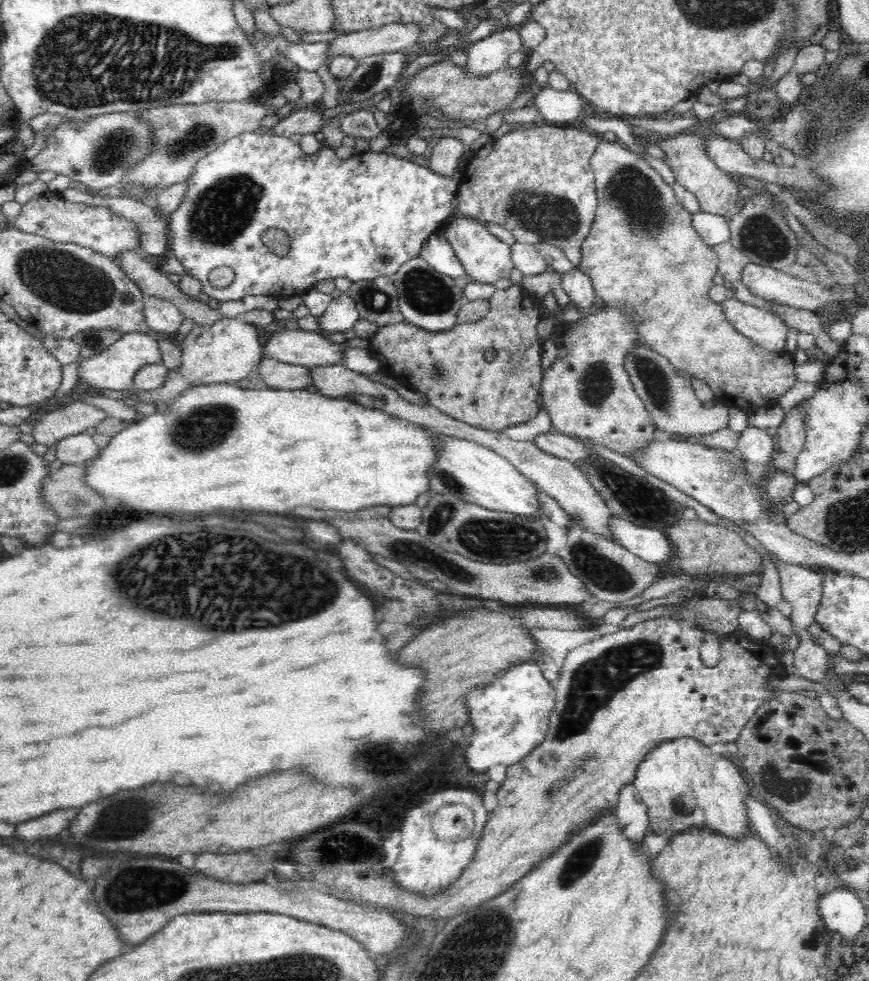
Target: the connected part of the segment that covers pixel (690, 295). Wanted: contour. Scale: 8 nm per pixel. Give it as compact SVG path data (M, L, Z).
M601 140L590 166L598 206L592 230L583 242L583 260L577 267L590 277L597 301L622 306L634 313L645 345L666 357L680 371L706 382L727 408L735 406L750 414L763 410L768 402L778 404L778 398L796 384L793 356L784 351L764 350L736 332L721 310L721 302L708 297L719 260L711 246L697 235L693 214L678 202L674 189L634 148L626 147L617 140Z

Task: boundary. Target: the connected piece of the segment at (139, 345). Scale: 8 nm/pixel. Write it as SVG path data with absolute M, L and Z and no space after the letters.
M132 332L118 338L104 352L90 358L79 359L78 378L96 389L127 390L133 386L133 380L140 370L152 364L163 364L163 353L159 341L149 333Z

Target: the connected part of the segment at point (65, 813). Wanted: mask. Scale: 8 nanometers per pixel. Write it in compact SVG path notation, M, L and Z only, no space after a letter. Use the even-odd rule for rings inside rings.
M66 808L66 810L56 810L50 814L44 814L36 820L18 824L16 834L22 842L58 838L58 836L63 836L66 826L78 816L78 812L80 812L78 808Z

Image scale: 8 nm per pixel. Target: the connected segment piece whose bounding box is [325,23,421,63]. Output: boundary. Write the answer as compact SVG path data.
M399 23L365 29L346 36L340 35L329 42L325 63L329 63L336 56L349 56L359 60L372 54L406 51L415 46L420 36L421 28Z

